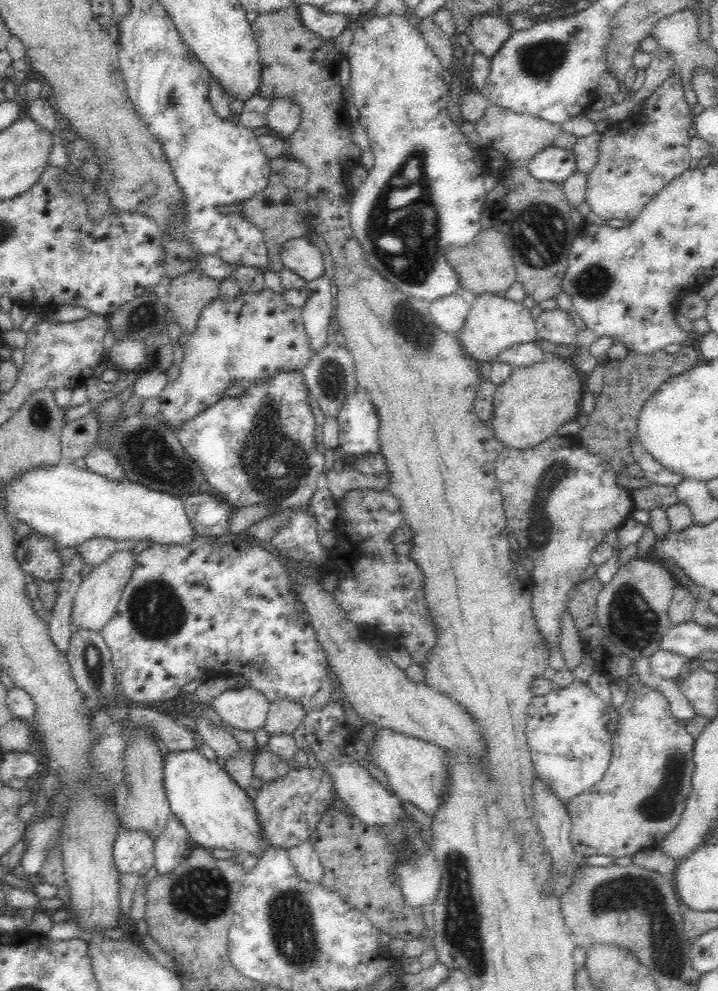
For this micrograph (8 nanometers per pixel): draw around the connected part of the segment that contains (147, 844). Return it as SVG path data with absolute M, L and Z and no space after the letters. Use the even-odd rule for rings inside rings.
M120 829L112 844L112 858L118 872L143 877L154 867L154 843L144 832Z

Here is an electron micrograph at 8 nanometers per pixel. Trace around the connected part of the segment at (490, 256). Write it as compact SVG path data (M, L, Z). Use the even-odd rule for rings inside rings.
M496 229L481 230L474 242L464 246L452 245L445 250L446 261L457 274L459 287L474 295L495 294L503 296L514 282L517 271L509 248L505 245L505 237Z

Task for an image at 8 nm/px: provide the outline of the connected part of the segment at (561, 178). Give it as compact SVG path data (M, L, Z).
M552 145L536 154L526 167L534 179L563 183L576 172L576 156L573 150Z

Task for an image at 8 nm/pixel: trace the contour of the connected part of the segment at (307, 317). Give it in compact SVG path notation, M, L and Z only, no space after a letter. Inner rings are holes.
M324 273L321 278L308 282L304 288L309 292L309 296L304 307L301 308L301 316L310 339L310 349L314 353L321 352L322 348L327 346L326 328L335 309L332 304L334 300L332 287L334 287L333 278L329 278Z

